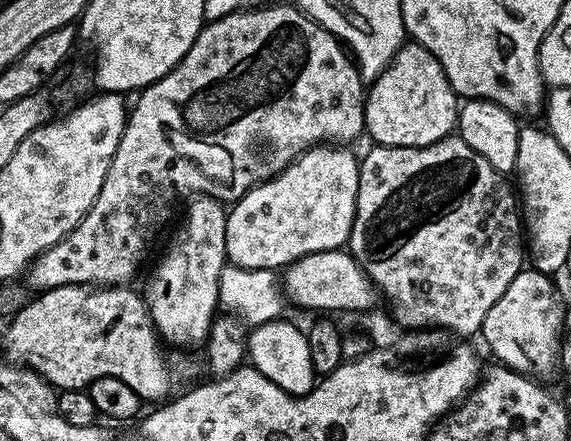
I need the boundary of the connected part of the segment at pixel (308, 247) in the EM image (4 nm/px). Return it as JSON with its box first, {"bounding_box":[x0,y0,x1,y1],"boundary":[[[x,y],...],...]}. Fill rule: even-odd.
{"bounding_box":[226,146,360,270],"boundary":[[[313,146],[300,153],[289,168],[272,180],[263,180],[227,209],[226,260],[229,265],[250,270],[283,269],[306,254],[344,248],[348,243],[358,202],[360,160],[348,146]]]}

